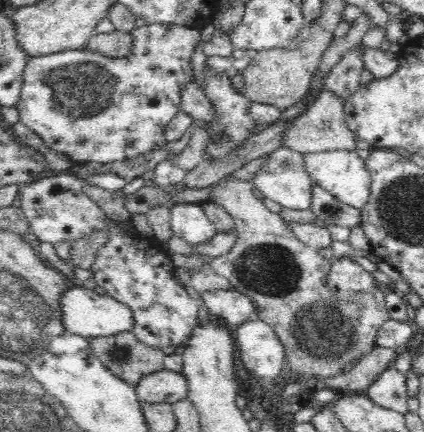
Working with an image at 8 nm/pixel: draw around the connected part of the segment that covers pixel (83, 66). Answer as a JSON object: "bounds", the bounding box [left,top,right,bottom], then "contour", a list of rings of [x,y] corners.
{"bounds":[18,23,200,163],"contour":[[[158,23],[158,25],[146,25],[140,29],[132,31],[134,35],[134,53],[128,59],[112,59],[106,55],[100,55],[96,51],[88,51],[88,47],[78,49],[78,51],[60,51],[60,53],[52,53],[52,55],[42,55],[42,57],[30,57],[26,71],[24,71],[24,89],[18,101],[18,111],[20,111],[20,123],[28,125],[32,131],[36,131],[36,135],[44,141],[44,145],[48,145],[50,149],[64,153],[72,159],[72,163],[114,163],[114,161],[126,161],[126,159],[136,159],[138,155],[146,155],[150,151],[158,151],[166,147],[166,137],[164,137],[164,127],[172,121],[172,117],[176,117],[176,113],[180,111],[180,91],[182,91],[182,83],[192,81],[192,53],[196,43],[200,41],[200,29],[194,27],[184,27],[184,25],[166,25],[166,23]]]}

